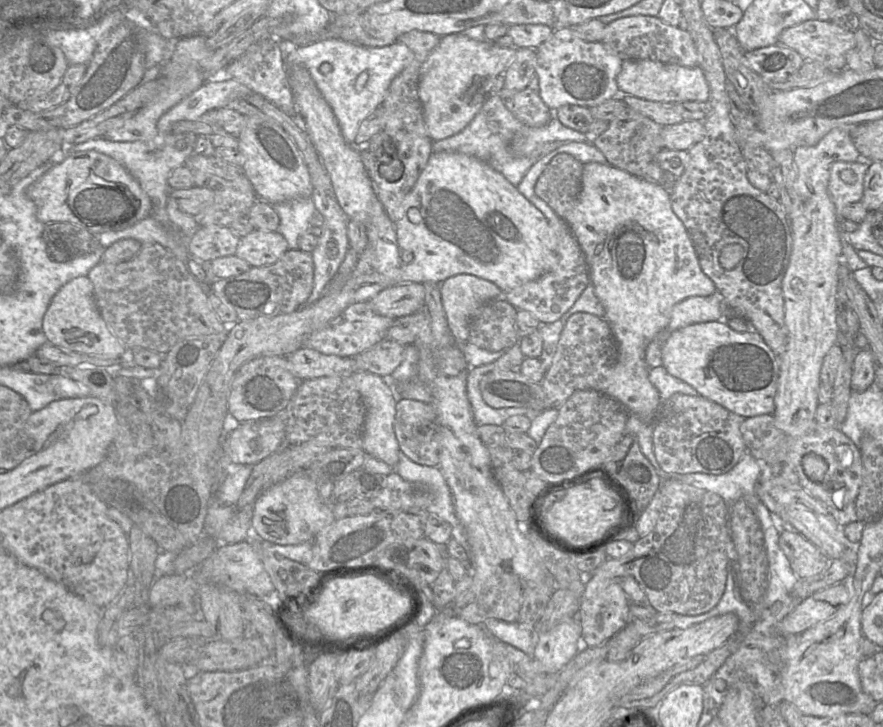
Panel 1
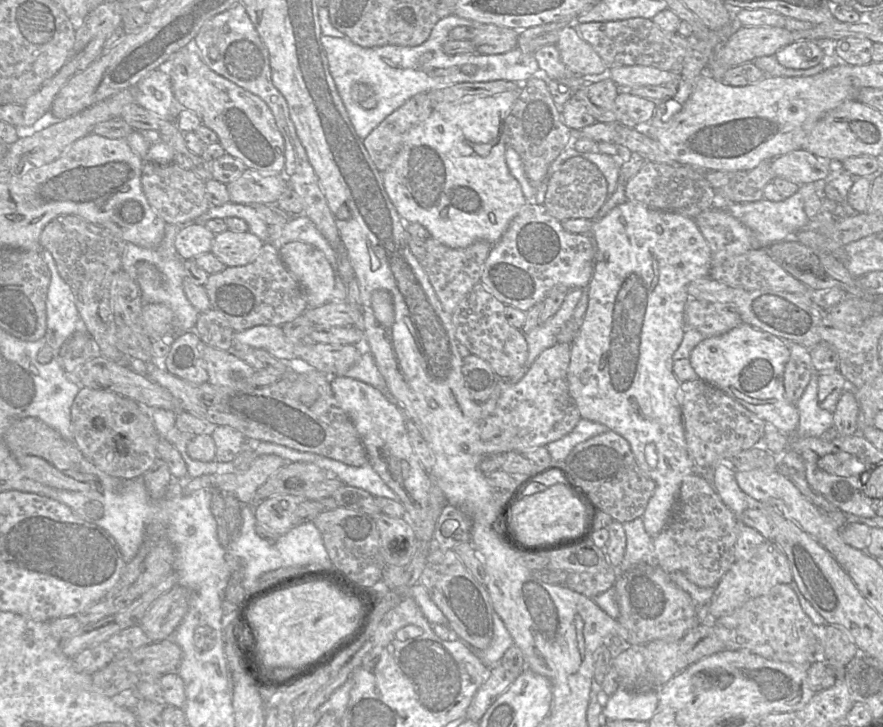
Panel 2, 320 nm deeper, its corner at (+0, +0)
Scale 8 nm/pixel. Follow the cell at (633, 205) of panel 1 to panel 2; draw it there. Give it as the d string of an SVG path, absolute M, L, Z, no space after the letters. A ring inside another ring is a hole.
M626 200L611 209L598 221L585 218L570 218L562 221L562 226L570 233L591 235L596 242L593 275L588 284L589 305L578 334L571 343L570 363L567 373L569 393L583 419L606 425L610 430L623 436L628 441L640 469L655 482L655 490L642 516L645 530L651 538L655 538L668 523L683 479L695 473L695 465L688 453L685 440L679 390L681 382L673 372L673 354L678 349L687 328L684 316L686 304L690 299L687 287L692 281L709 277L711 268L710 249L694 219L673 212L651 209L638 201Z

